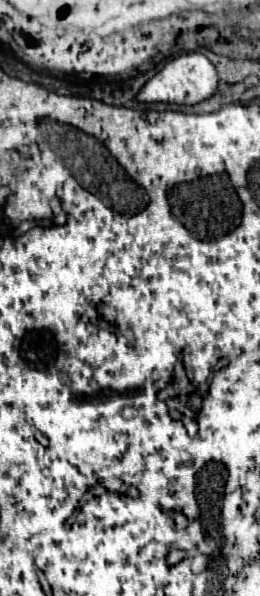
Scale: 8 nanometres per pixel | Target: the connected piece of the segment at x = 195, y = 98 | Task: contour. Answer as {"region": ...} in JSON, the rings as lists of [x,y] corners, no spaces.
{"region":[[[186,53],[172,59],[162,71],[158,71],[138,93],[140,101],[164,101],[176,105],[194,105],[208,99],[218,85],[218,73],[214,65],[202,53]]]}

